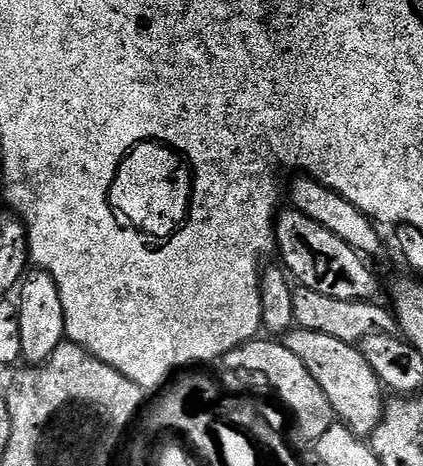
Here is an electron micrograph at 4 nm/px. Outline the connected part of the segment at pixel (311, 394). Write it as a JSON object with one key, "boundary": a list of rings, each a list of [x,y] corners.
{"boundary":[[[278,339],[262,340],[246,341],[240,347],[228,351],[221,357],[220,365],[230,373],[255,373],[256,376],[263,377],[274,388],[275,395],[290,408],[299,435],[310,443],[317,443],[320,435],[324,435],[328,427],[336,424],[334,408],[332,403],[328,403],[328,395],[320,391],[320,383],[316,383],[312,371],[308,371],[308,367],[300,363],[297,355],[292,355],[292,351],[288,351],[285,343]]]}

